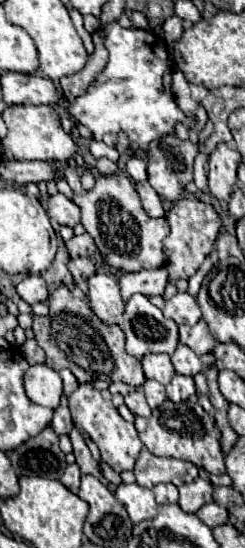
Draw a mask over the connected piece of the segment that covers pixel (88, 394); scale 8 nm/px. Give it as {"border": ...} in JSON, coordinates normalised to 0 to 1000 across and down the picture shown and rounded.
{"border":[[[327,701],[318,712],[278,726],[286,734],[286,752],[294,752],[294,766],[302,777],[359,792],[376,799],[376,807],[400,814],[416,839],[465,858],[465,861],[506,861],[506,858],[539,858],[547,843],[571,828],[571,821],[588,818],[580,803],[563,799],[563,788],[547,781],[547,774],[522,774],[473,748],[473,741],[457,737],[457,719],[441,712],[392,712],[367,701]]]}

